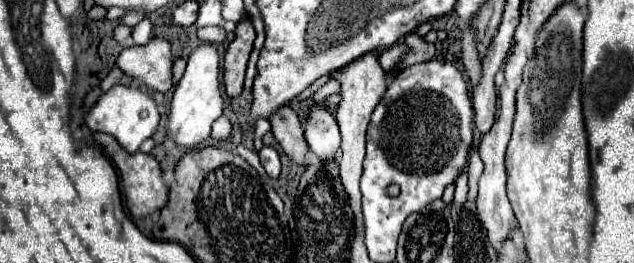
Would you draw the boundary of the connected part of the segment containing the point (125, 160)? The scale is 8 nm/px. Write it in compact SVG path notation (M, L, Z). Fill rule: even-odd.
M93 134L95 142L105 148L105 152L111 156L111 160L117 164L119 172L121 172L121 180L123 180L123 190L125 190L125 198L127 198L127 208L133 216L137 218L145 218L151 216L153 212L161 210L163 204L167 204L169 198L169 188L163 182L163 172L161 166L157 162L155 156L145 154L145 152L135 152L129 154L127 150L123 150L123 146L119 146L119 142L109 136L109 134Z

